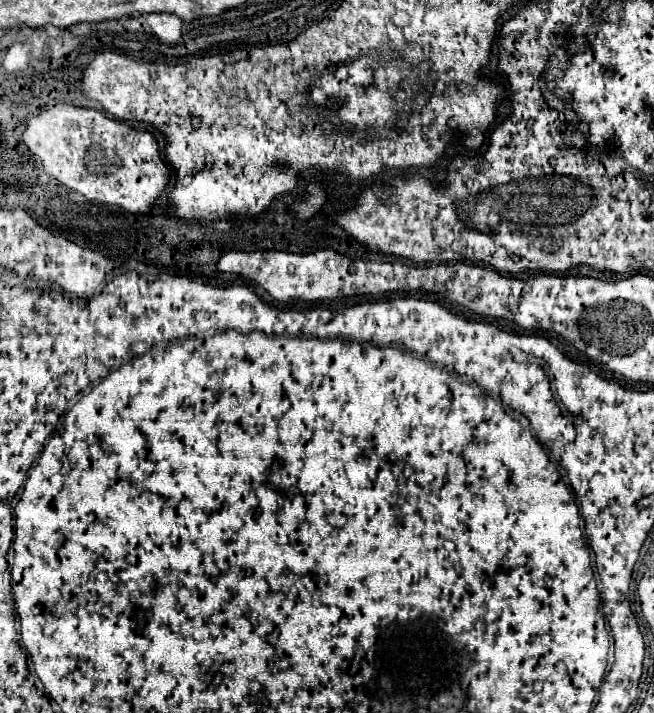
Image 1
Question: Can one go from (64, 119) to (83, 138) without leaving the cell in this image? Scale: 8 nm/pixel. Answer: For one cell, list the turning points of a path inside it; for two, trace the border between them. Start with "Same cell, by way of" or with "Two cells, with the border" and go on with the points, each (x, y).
Same cell, by way of (81, 142)

